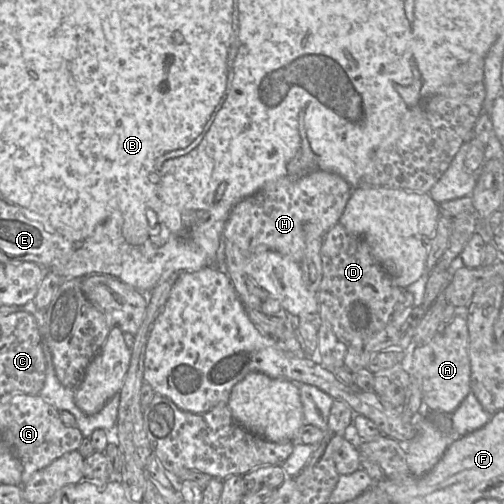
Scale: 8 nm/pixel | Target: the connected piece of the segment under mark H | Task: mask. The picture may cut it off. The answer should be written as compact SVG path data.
M313 171L271 181L232 207L222 227L220 267L228 274L244 306L260 309L269 295L243 271L243 258L270 250L300 264L306 249L306 231L317 227L324 239L330 229L339 223L351 193L352 187L338 174Z

